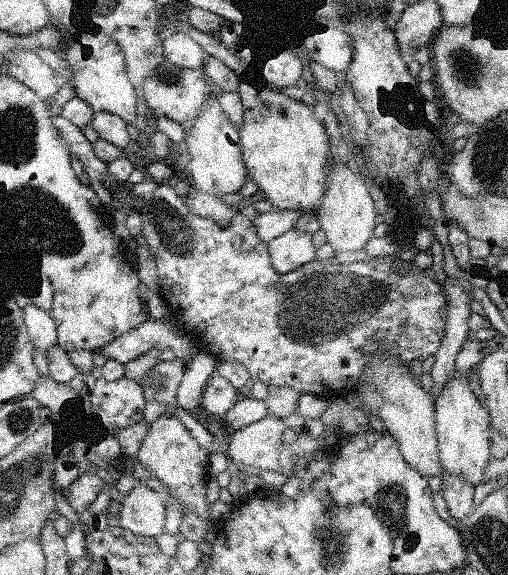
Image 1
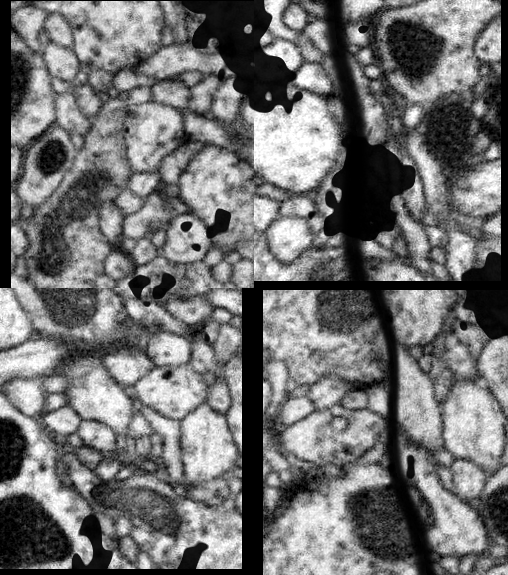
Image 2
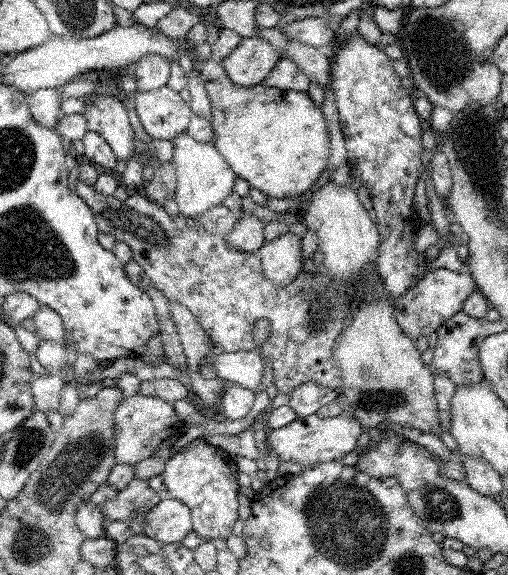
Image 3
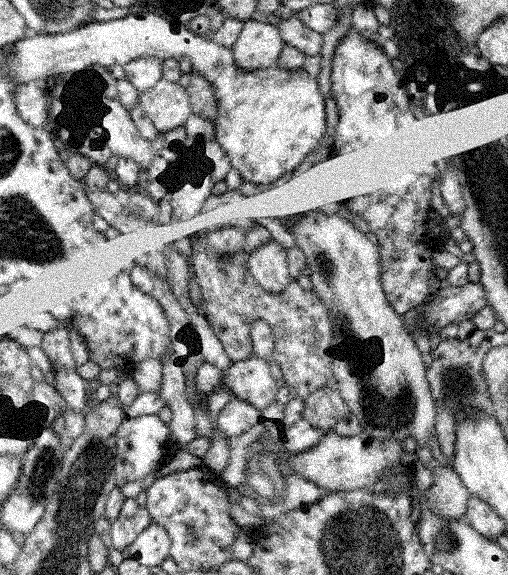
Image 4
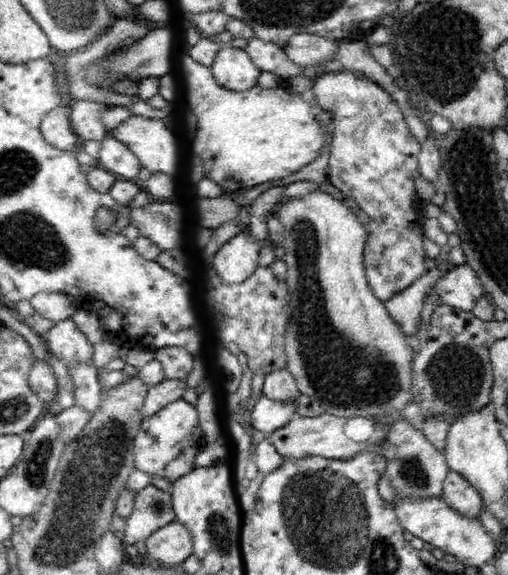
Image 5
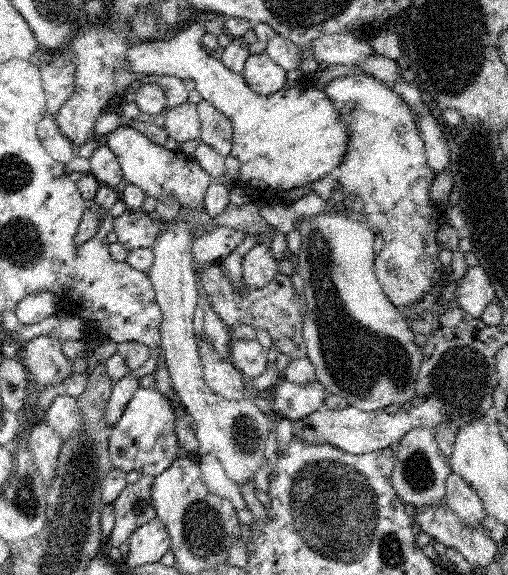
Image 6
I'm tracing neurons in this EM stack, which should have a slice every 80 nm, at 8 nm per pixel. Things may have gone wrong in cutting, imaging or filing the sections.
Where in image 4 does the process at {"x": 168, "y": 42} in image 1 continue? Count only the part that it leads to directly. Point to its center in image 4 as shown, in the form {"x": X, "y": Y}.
{"x": 145, "y": 74}

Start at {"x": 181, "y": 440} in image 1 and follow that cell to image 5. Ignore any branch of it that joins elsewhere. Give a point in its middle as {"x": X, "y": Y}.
{"x": 209, "y": 501}

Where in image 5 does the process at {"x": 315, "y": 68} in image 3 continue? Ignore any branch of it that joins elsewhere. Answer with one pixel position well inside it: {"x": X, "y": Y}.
{"x": 270, "y": 59}

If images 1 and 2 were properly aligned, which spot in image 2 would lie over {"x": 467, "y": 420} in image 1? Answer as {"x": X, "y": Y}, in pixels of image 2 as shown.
{"x": 473, "y": 405}

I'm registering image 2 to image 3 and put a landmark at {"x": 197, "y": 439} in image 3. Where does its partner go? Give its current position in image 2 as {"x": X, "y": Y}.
{"x": 208, "y": 150}

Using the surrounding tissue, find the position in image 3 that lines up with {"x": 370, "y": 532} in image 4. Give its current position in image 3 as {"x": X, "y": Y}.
{"x": 344, "y": 497}

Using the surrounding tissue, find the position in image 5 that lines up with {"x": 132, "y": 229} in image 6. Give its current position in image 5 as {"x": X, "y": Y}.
{"x": 160, "y": 224}

